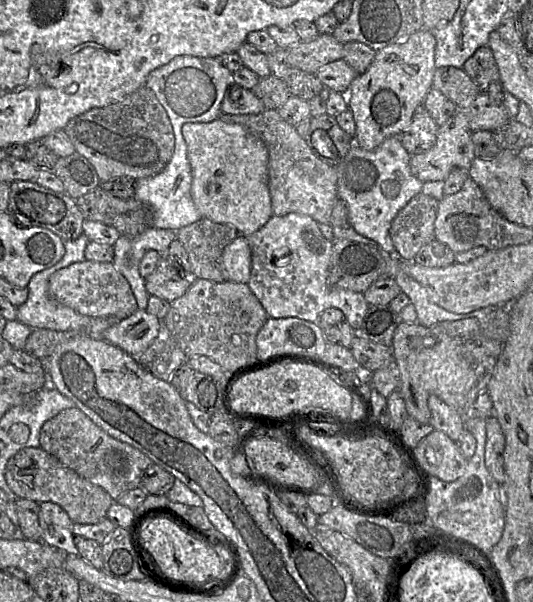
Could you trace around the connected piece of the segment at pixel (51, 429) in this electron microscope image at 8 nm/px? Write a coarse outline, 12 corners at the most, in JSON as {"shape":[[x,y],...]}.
{"shape":[[77,407],[39,444],[115,502],[152,463]]}

